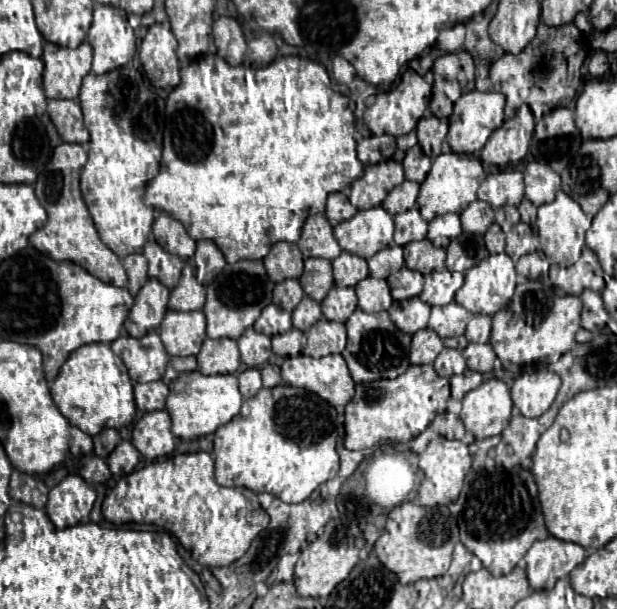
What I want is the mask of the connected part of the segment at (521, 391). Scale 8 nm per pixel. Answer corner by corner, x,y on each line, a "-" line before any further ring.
538,370
532,374
522,374
512,384
514,406
526,416
542,416
554,402
560,390
560,376
552,370

